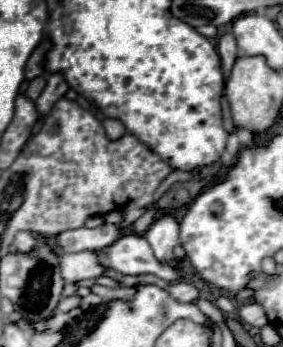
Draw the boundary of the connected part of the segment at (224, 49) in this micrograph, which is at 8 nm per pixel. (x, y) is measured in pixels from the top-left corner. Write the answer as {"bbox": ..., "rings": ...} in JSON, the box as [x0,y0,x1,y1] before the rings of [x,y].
{"bbox":[217,32,238,77],"rings":[[[225,32],[220,35],[217,51],[218,55],[220,55],[220,61],[222,61],[222,73],[224,73],[224,77],[228,77],[230,75],[230,69],[232,69],[232,63],[238,57],[238,45],[234,47],[232,33]]]}

